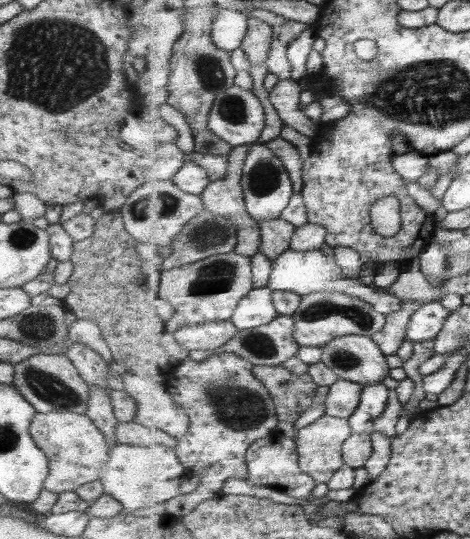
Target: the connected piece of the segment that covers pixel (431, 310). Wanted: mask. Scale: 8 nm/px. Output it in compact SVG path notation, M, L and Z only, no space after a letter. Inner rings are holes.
M439 301L428 303L414 313L410 321L410 327L408 327L407 339L415 342L435 339L442 332L448 317L452 313L446 306L442 306Z

